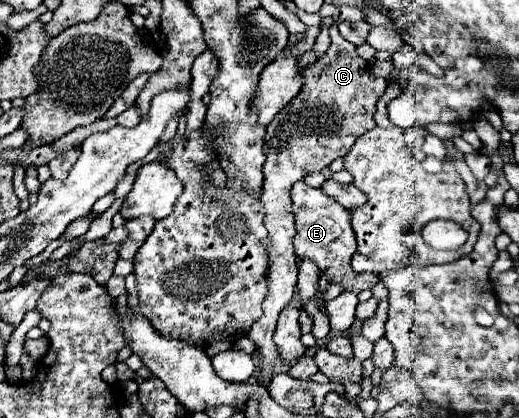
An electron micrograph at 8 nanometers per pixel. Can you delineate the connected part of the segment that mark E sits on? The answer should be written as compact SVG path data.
M298 181L292 187L292 213L296 217L296 237L294 249L298 257L312 259L322 271L328 273L330 281L342 283L342 287L350 293L360 293L362 289L372 289L380 275L376 273L354 273L350 267L350 257L356 251L354 231L350 227L350 213L340 207L334 199L324 195L322 189L312 189L304 181Z

